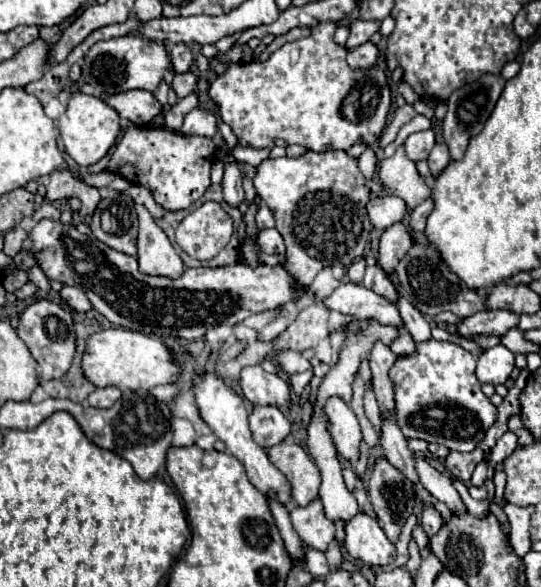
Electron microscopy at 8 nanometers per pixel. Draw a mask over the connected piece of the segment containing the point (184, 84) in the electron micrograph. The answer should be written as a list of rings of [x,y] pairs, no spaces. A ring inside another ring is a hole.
[[[183,73],[183,75],[175,75],[175,77],[173,77],[171,89],[175,91],[175,95],[177,95],[179,99],[183,99],[185,95],[189,95],[189,93],[193,91],[195,83],[197,83],[197,77],[195,77],[193,73]]]

